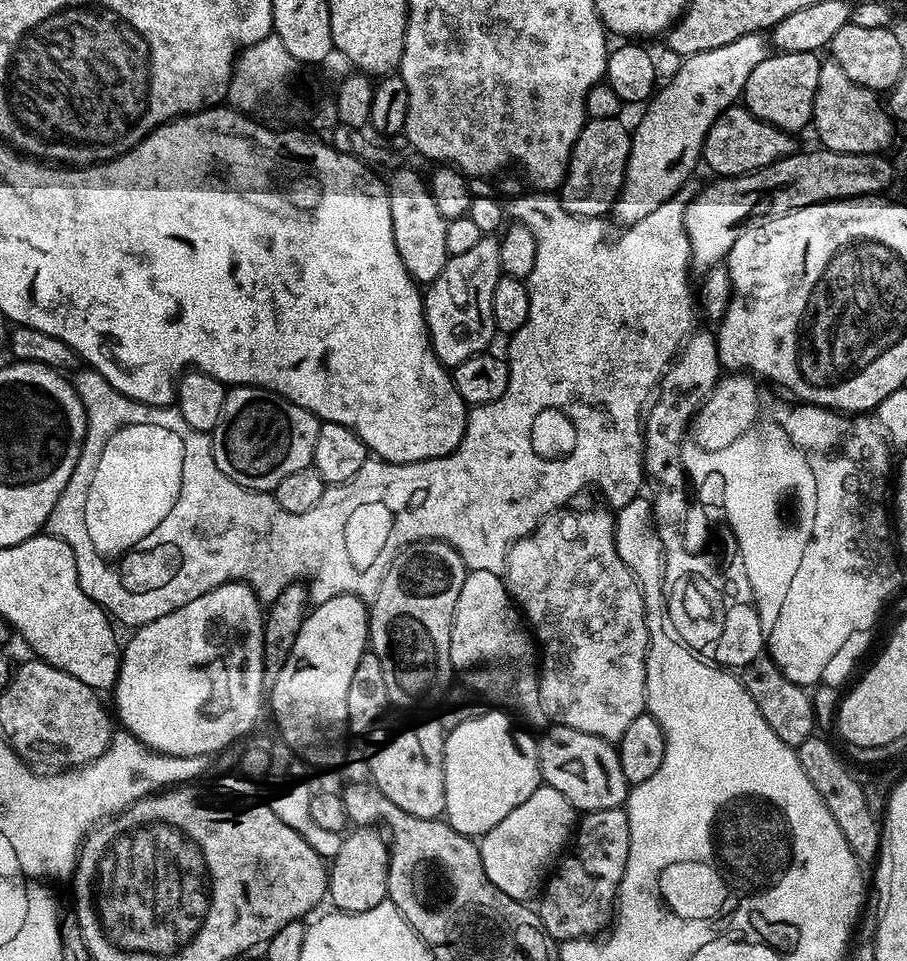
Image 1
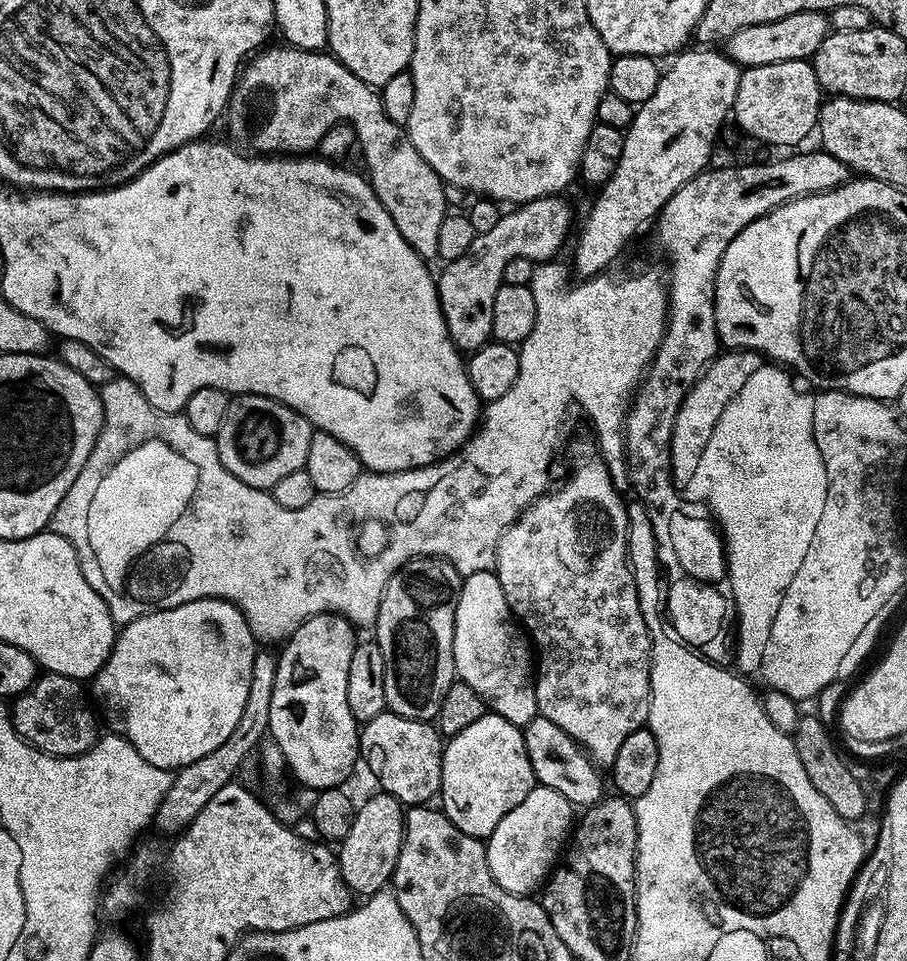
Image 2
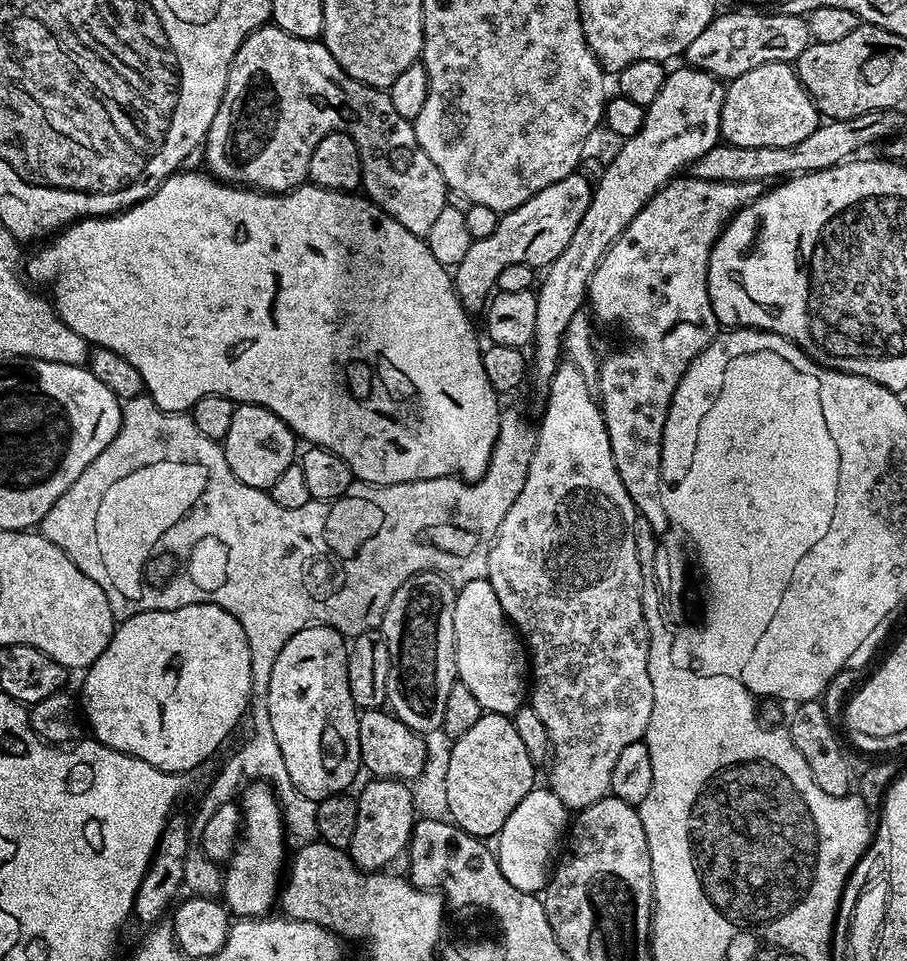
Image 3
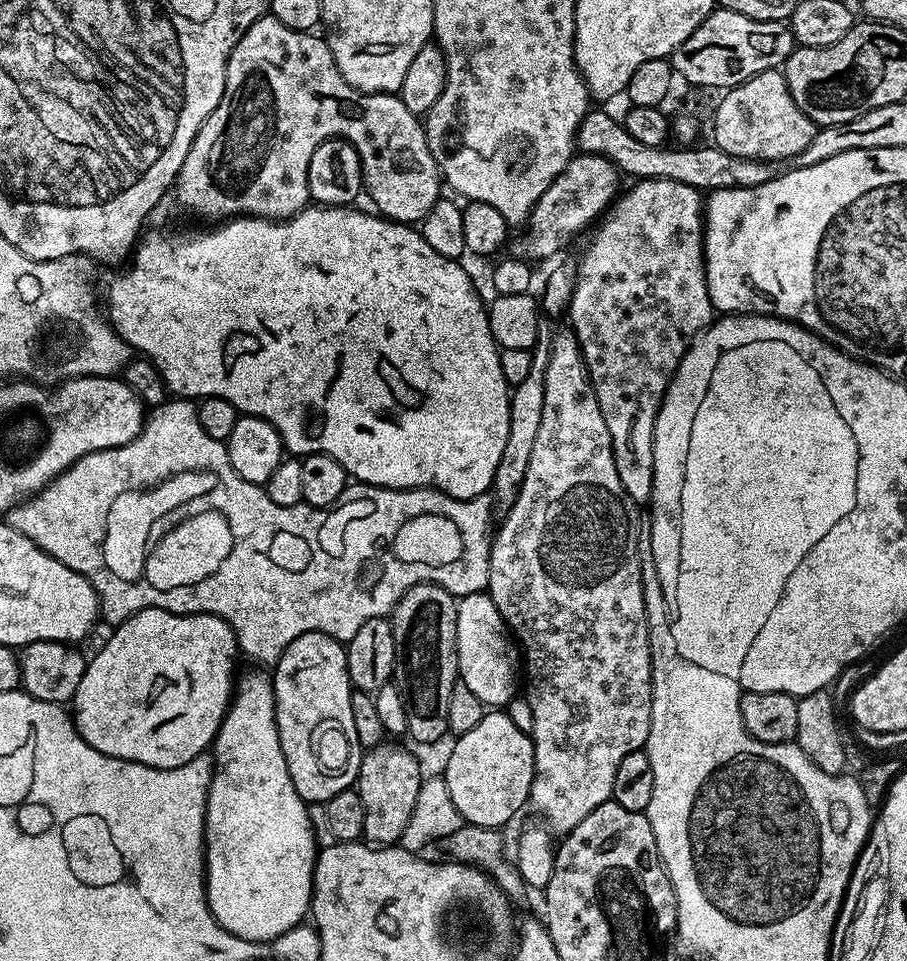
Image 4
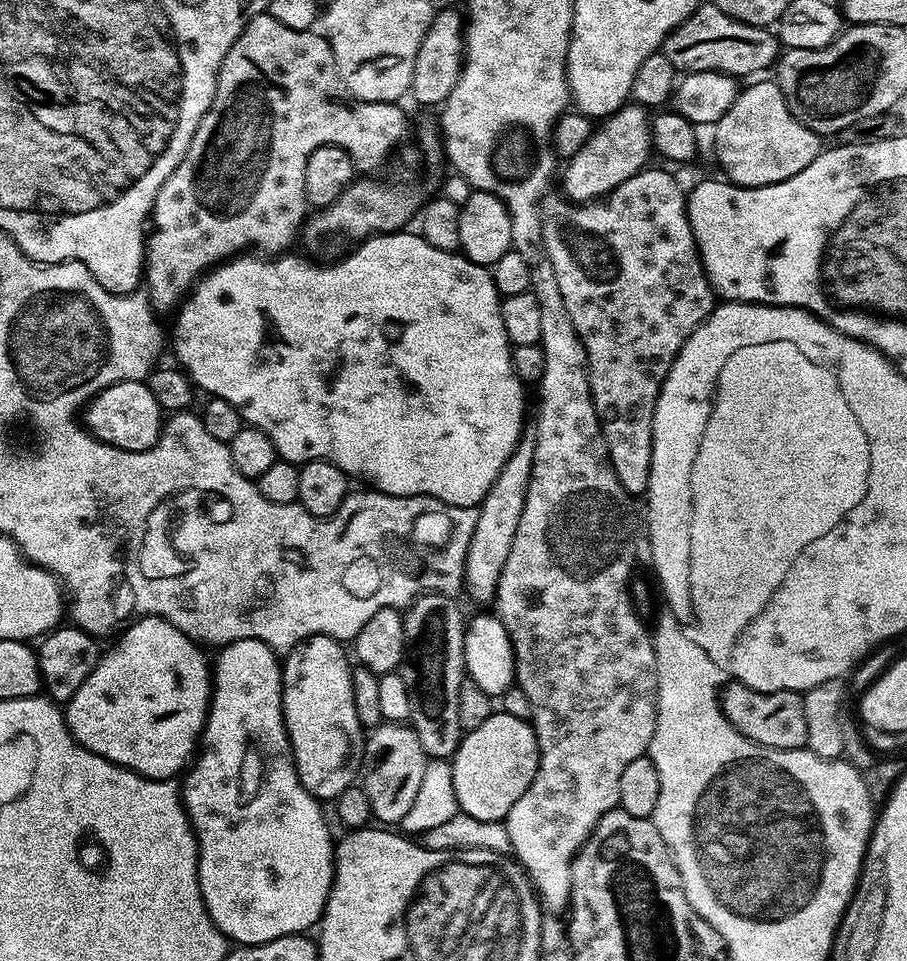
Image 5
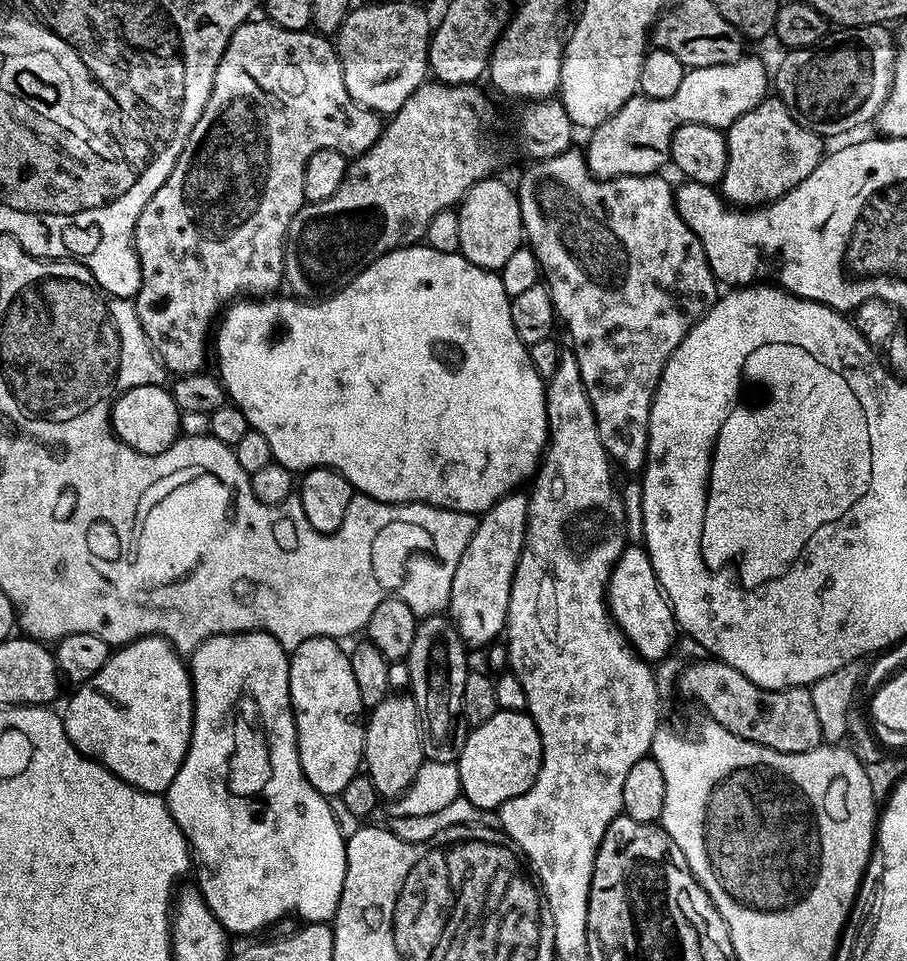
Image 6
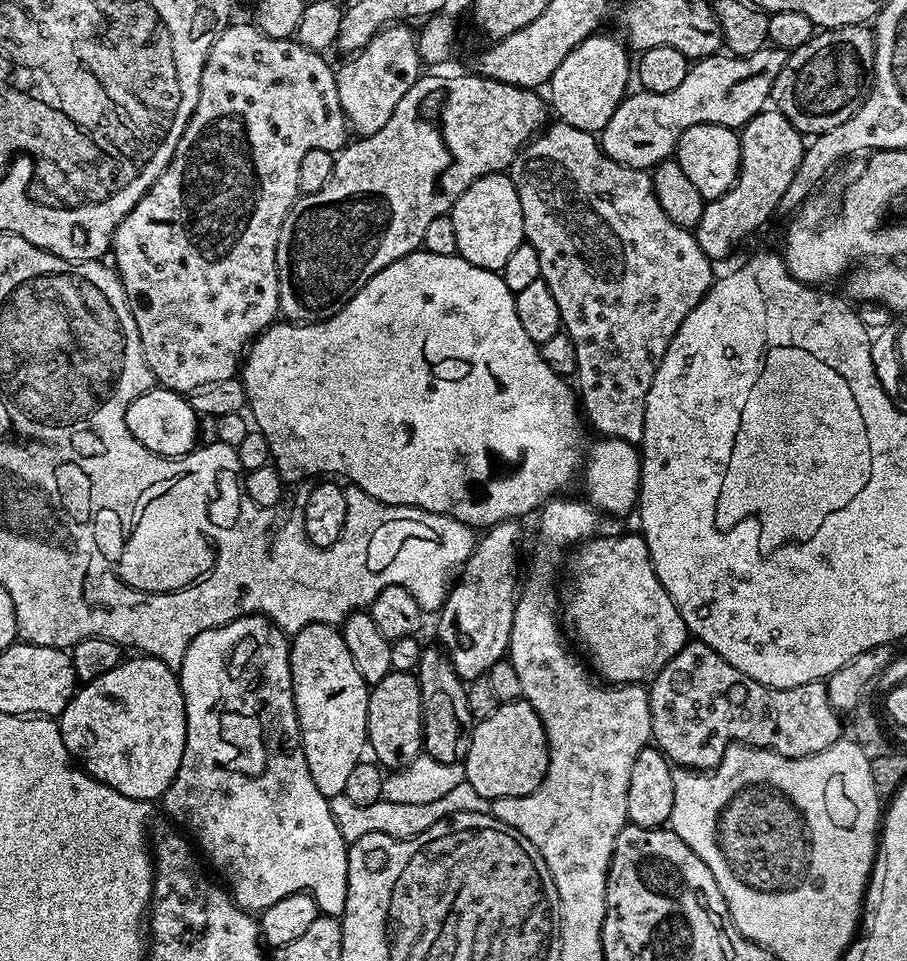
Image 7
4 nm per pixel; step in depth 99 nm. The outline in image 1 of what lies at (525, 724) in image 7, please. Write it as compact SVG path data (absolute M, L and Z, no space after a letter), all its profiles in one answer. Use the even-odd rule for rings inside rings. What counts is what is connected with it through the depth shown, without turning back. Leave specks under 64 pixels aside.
M486 710L478 718L454 726L444 738L444 816L448 825L463 836L483 838L498 826L498 822L502 822L502 818L506 818L506 814L510 814L510 810L518 810L534 790L542 787L537 737L521 727L507 711L496 711L500 712Z

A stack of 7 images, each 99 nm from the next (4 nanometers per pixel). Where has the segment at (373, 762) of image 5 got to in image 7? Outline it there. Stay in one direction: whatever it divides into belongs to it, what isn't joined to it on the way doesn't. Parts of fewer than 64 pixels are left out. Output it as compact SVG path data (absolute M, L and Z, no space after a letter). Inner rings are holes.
M411 671L388 672L382 682L371 685L368 693L367 747L373 752L375 763L385 770L405 768L421 755L423 739L422 694L415 675Z

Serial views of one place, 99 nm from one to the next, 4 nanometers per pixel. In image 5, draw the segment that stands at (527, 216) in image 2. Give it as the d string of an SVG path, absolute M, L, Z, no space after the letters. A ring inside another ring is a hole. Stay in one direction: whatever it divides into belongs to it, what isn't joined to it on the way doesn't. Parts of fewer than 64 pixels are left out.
M629 102L623 108L612 113L603 121L604 124L593 131L592 136L578 150L578 154L567 157L564 168L563 195L577 204L587 204L590 200L598 200L608 195L626 178L643 172L653 159L652 122L649 109Z

